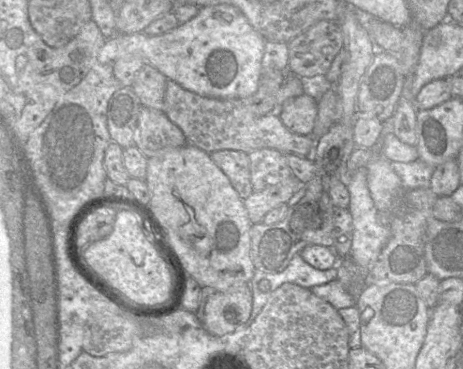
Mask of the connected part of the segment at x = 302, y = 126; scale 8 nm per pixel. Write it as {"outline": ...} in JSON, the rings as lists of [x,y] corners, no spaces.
{"outline":[[[319,91],[290,98],[277,110],[285,127],[293,133],[311,136],[318,115]]]}

